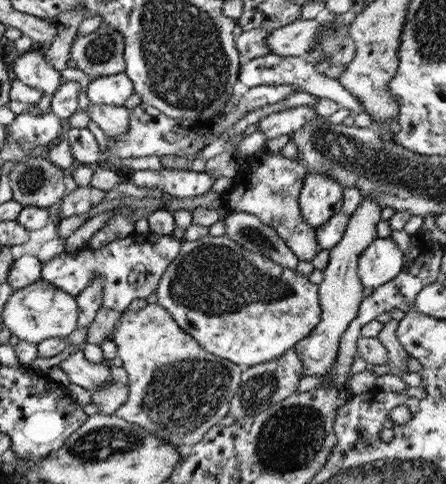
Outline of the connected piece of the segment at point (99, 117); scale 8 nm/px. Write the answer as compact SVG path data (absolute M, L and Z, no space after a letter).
M109 104L87 105L86 114L107 136L123 134L129 124L130 111L123 106L111 106Z

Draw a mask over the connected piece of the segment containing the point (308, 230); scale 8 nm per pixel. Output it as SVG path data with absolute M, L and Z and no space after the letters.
M262 151L254 153L248 159L248 167L238 169L236 184L222 193L228 213L240 211L254 214L267 226L270 226L275 234L287 245L298 260L310 261L319 251L319 245L312 229L300 215L298 209L298 194L301 190L303 179L308 168L297 159L288 160L277 154L268 154Z

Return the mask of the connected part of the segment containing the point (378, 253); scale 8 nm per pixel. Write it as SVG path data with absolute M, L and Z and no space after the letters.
M375 237L358 256L359 282L363 288L374 289L395 278L404 262L404 256L390 237Z

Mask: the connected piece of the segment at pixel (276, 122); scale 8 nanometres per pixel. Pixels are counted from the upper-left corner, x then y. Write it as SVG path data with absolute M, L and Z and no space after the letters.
M295 106L260 118L256 122L255 129L262 132L266 140L269 140L283 134L291 134L315 115L317 114L314 114L311 106Z

